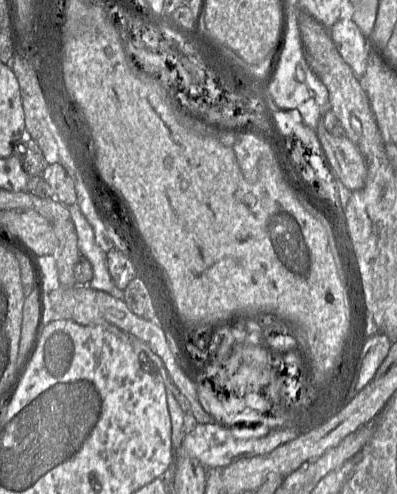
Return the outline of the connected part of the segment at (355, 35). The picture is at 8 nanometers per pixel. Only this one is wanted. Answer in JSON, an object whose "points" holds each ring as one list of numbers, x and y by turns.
{"points":[[343,16,330,29,331,38,344,61,360,80,365,74,371,44,350,16]]}

